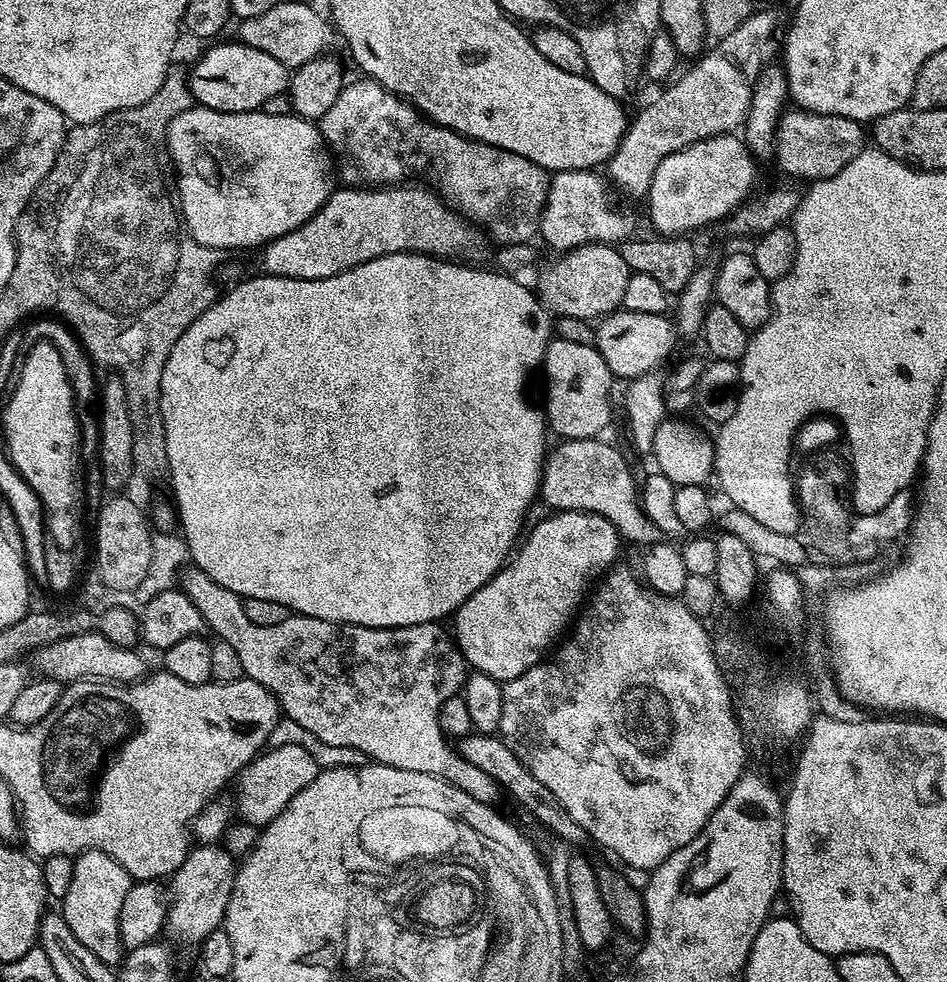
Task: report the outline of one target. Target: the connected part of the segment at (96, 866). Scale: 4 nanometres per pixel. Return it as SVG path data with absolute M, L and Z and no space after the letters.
M87 849L79 853L71 864L72 877L64 892L62 909L66 926L74 930L74 938L78 938L78 942L82 942L82 946L86 946L94 958L109 966L119 965L126 955L125 946L120 941L122 902L126 902L126 894L132 889L133 878L102 850Z

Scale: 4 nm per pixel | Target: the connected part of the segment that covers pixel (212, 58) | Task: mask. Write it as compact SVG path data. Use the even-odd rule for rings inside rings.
M239 42L215 44L208 46L213 48L206 49L192 72L190 68L187 73L188 89L199 107L223 112L254 112L263 109L268 99L285 95L290 72L278 58L270 58L270 54Z

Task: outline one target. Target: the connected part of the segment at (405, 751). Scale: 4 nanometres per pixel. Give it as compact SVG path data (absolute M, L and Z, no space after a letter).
M185 567L179 575L178 584L190 602L198 606L205 629L213 632L216 640L230 642L230 647L242 662L245 677L266 686L266 690L270 690L270 694L274 694L280 703L281 713L287 719L298 722L298 726L306 726L314 738L322 738L326 746L350 746L354 750L362 750L369 761L377 764L394 766L398 770L414 770L414 774L430 774L483 804L497 803L496 795L502 792L500 785L490 778L490 774L466 762L453 745L451 748L449 737L438 726L436 715L442 702L463 689L466 675L463 654L456 647L453 637L440 629L439 623L367 628L290 614L286 622L277 622L274 626L254 626L254 622L246 618L242 597L234 594L234 590L226 590L226 586L218 586L218 582L214 582L214 578L202 569Z

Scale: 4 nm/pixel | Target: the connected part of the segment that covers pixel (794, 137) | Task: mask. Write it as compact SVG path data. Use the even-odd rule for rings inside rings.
M793 107L785 111L776 127L774 161L776 160L777 166L786 175L793 176L796 180L804 180L803 182L825 180L838 174L842 166L850 166L850 162L858 158L858 154L865 146L866 128L861 121Z

